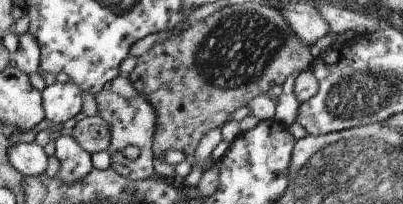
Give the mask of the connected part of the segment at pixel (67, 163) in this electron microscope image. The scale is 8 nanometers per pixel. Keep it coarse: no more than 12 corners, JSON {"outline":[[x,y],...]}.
{"outline":[[71,136],[53,141],[56,176],[74,183],[92,162]]}

